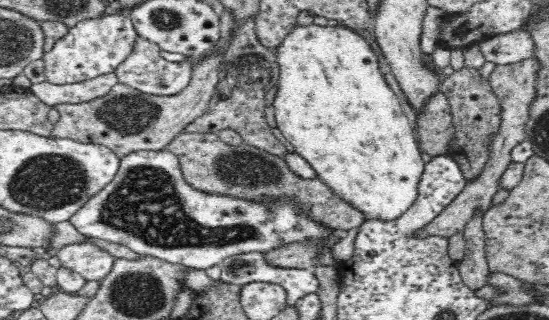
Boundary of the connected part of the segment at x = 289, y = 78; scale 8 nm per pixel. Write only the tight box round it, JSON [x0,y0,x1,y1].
[273,24,425,221]

